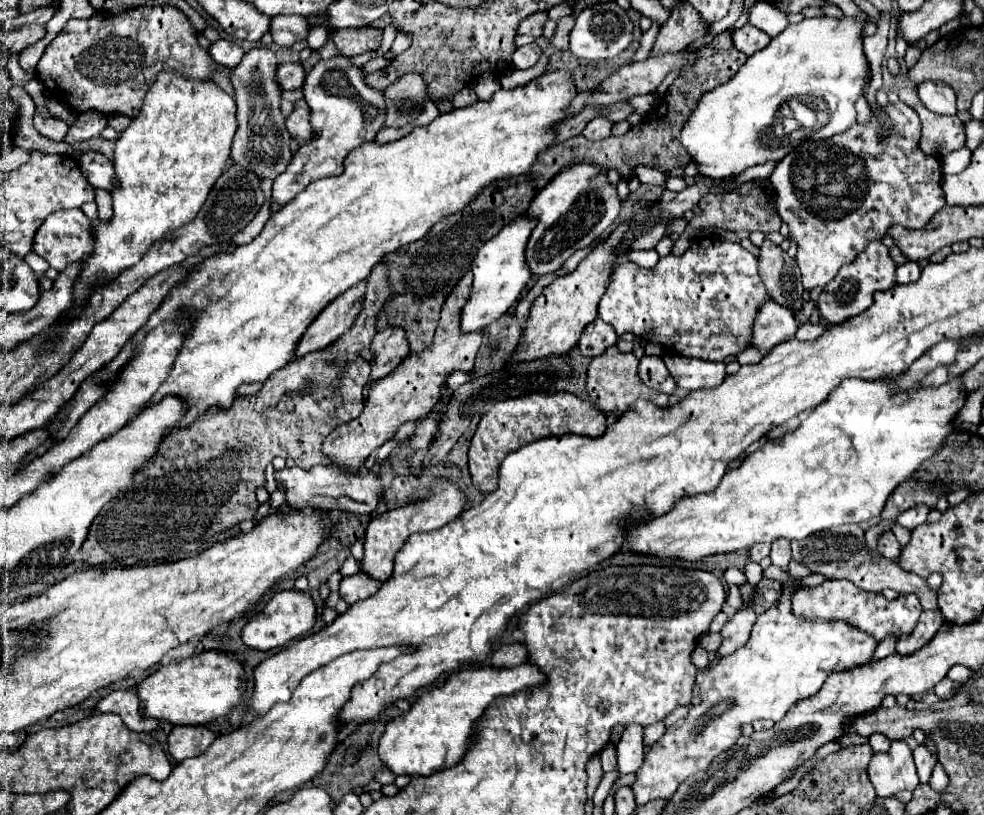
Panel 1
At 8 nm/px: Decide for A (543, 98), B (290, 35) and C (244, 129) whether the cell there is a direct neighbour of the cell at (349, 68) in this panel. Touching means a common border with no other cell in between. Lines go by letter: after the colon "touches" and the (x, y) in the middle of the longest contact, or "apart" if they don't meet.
A: touches (329, 176)
B: apart
C: touches (285, 169)

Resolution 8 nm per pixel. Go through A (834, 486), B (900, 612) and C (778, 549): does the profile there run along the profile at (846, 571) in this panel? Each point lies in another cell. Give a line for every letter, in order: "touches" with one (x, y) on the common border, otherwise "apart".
A: touches (825, 530)
B: touches (854, 584)
C: touches (790, 549)

